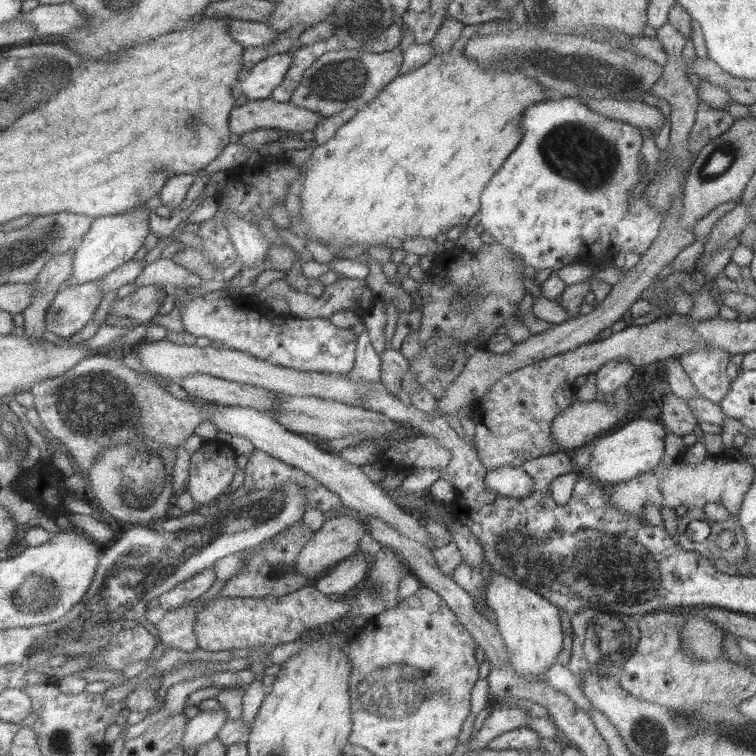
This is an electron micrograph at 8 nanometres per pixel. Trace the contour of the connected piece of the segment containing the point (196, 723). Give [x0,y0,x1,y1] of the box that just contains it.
[176,710,227,751]

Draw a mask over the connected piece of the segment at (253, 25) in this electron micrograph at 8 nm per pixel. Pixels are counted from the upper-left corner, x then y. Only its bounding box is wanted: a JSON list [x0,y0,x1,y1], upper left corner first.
[228,18,279,47]

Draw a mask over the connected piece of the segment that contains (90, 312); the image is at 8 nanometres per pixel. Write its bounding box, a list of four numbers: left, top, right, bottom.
[45,280,103,337]

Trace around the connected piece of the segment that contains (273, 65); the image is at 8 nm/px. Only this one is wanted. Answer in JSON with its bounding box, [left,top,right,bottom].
[239,51,293,100]

